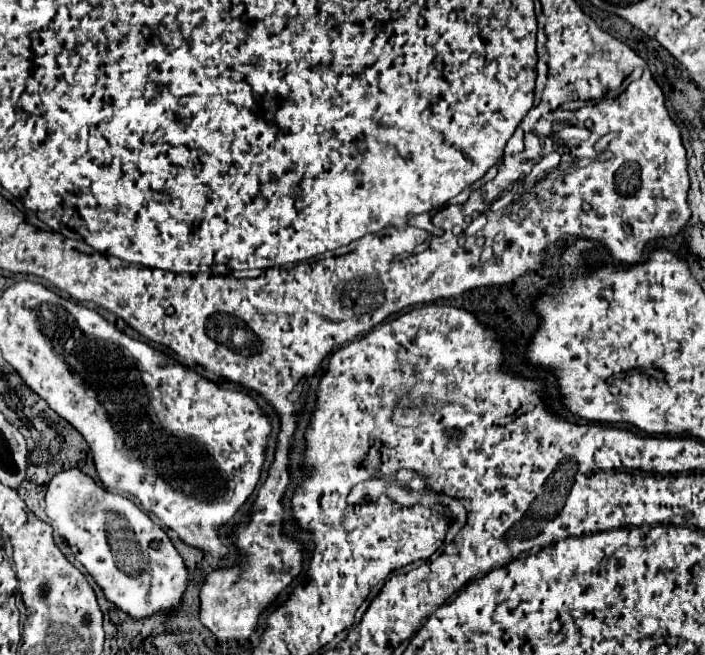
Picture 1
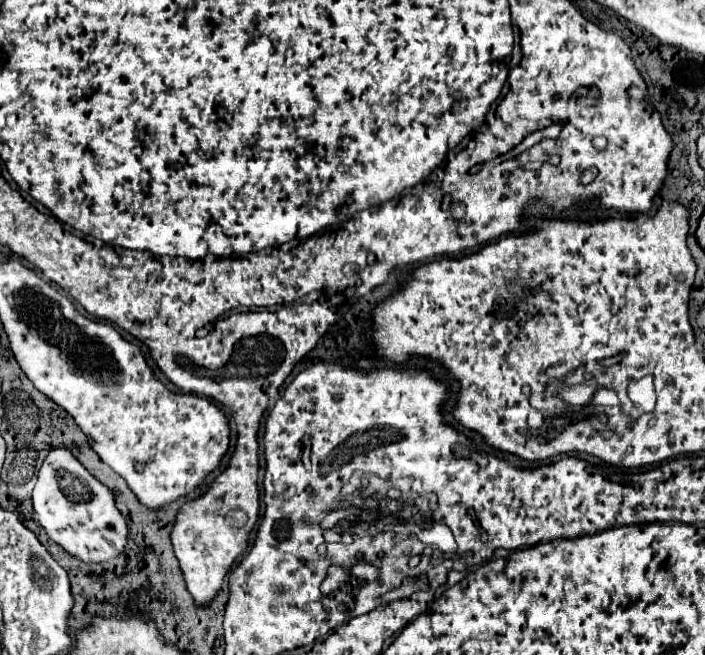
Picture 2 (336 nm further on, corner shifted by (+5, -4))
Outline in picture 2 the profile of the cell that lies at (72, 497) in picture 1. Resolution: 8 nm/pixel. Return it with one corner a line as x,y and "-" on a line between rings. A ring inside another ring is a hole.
52,449
44,459
34,487
34,511
48,537
70,555
94,563
118,557
124,551
128,527
114,505
114,495
94,479
86,467
68,451

